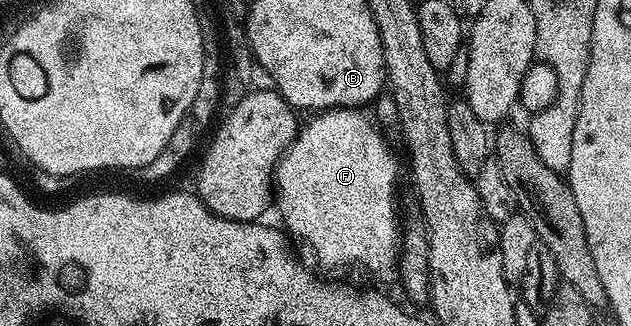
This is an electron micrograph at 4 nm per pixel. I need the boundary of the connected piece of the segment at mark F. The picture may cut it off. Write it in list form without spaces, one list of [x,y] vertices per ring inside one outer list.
[[[328,108],[320,111],[311,121],[304,123],[300,127],[294,142],[287,147],[283,153],[283,158],[279,162],[279,167],[275,169],[273,177],[273,188],[277,193],[277,208],[279,204],[279,216],[283,219],[282,227],[286,235],[292,241],[300,240],[303,244],[311,247],[311,252],[315,255],[315,260],[327,272],[339,272],[342,268],[364,268],[371,276],[376,276],[379,280],[387,280],[394,277],[399,263],[399,241],[401,239],[401,220],[395,217],[395,179],[399,176],[399,164],[395,161],[395,156],[391,153],[391,148],[387,145],[385,137],[379,133],[379,128],[366,116],[366,111],[359,108]]]

